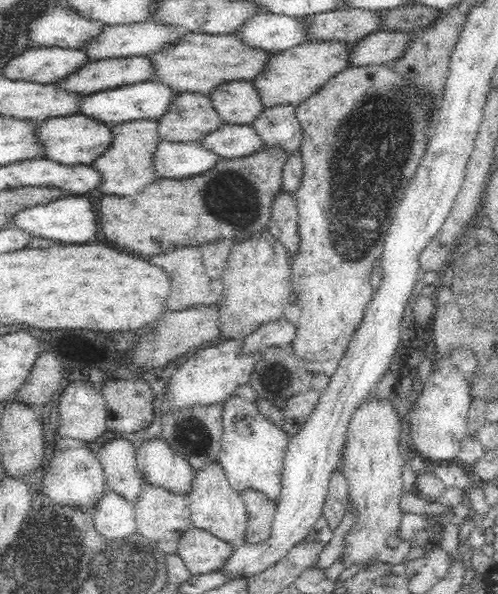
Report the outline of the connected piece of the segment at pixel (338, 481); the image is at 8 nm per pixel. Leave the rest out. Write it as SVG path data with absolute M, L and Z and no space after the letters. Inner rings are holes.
M337 469L330 478L327 497L323 504L322 516L327 520L330 530L336 529L349 507L346 478Z

